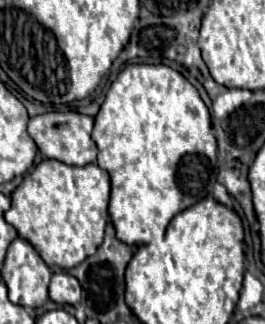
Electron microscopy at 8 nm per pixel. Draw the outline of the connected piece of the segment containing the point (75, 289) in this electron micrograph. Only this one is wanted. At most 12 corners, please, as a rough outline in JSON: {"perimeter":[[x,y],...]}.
{"perimeter":[[57,270],[49,284],[55,304],[77,304],[81,286],[77,278]]}

